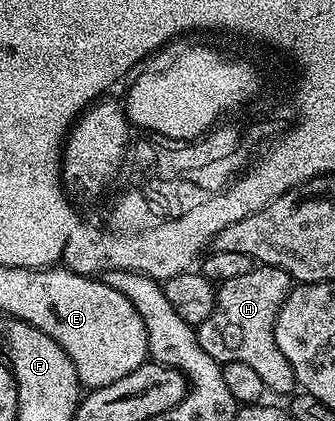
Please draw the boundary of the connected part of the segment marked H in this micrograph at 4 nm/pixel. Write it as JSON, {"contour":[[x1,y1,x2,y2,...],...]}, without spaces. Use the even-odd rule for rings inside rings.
{"contour":[[258,264,252,270,248,270,248,274,228,278,228,282,217,285,212,314,208,314,208,318,204,318,204,322,197,325,196,328,199,346,204,348,205,353,210,354,221,365,228,362,245,362,247,366,252,366,252,370,256,370,256,374,260,374,264,386,278,396,286,396,296,388,292,362,288,362,288,358,284,358,280,346,276,346,276,334,274,333,276,318,288,298,291,287,290,276,284,270,280,270,276,266]]}

